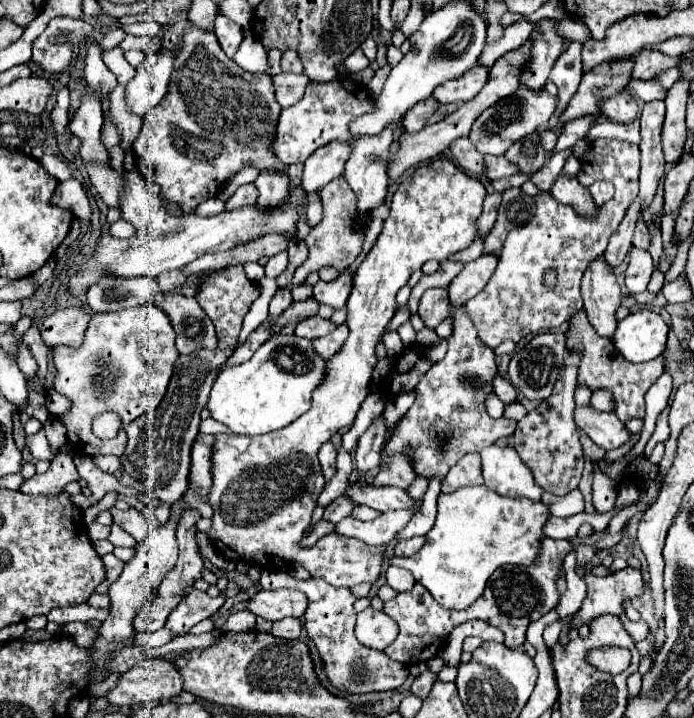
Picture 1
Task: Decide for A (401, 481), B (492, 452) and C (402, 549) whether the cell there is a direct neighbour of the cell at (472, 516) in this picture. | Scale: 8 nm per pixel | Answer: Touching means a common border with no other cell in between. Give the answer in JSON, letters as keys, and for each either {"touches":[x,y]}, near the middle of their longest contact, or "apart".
{"A":"apart","B":{"touches":[509,496]},"C":{"touches":[415,552]}}

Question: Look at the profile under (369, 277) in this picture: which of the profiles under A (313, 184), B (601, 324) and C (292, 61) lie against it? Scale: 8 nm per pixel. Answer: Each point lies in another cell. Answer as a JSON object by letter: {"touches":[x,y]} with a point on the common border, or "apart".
{"A":"apart","B":"apart","C":"apart"}

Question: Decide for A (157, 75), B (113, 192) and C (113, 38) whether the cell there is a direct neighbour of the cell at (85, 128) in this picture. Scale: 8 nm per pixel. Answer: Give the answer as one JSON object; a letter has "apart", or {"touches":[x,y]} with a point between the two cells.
{"A":"apart","B":{"touches":[97,165]},"C":"apart"}

